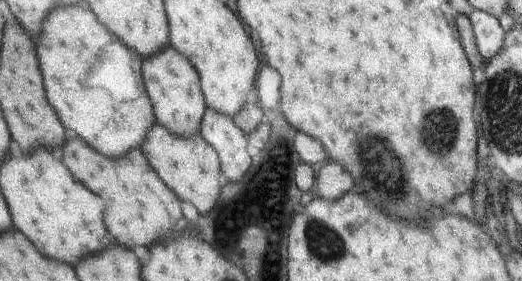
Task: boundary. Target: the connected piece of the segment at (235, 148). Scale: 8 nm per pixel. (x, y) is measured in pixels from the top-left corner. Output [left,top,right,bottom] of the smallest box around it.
[200,106,252,182]

